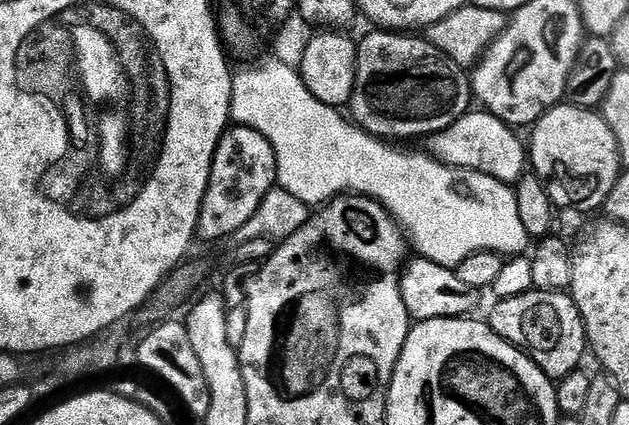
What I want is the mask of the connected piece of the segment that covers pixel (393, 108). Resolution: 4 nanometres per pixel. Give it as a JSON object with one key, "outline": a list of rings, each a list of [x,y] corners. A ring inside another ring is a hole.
{"outline":[[[376,32],[359,39],[356,48],[356,79],[350,103],[355,125],[381,140],[392,138],[421,138],[442,132],[468,113],[473,101],[472,84],[465,67],[460,66],[446,52],[438,52],[427,37],[412,38],[408,32]]]}

